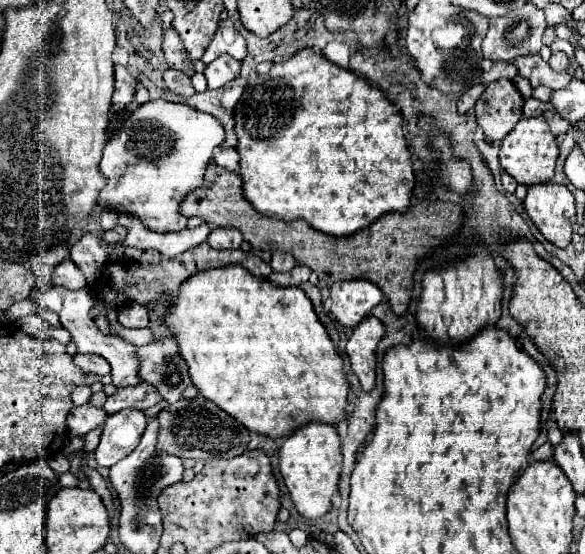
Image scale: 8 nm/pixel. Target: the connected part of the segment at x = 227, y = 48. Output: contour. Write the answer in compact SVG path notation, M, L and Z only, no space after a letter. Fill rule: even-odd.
M223 20L213 42L209 44L209 48L203 54L203 62L209 64L213 62L217 56L229 54L235 60L243 60L247 56L247 46L245 46L245 38L235 30L231 20Z

